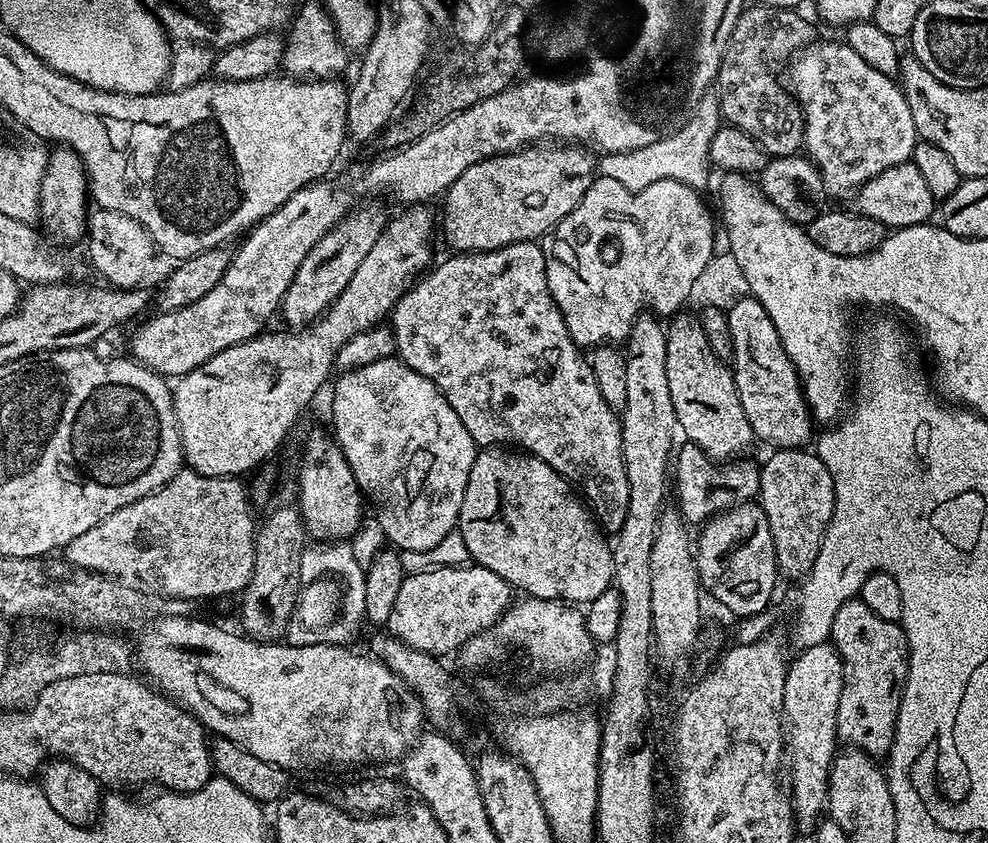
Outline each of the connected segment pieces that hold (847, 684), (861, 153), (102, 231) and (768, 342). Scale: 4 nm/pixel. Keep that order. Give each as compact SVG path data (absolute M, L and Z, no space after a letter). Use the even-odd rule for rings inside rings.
M850 598L834 614L830 643L844 667L842 698L838 698L836 711L837 741L873 758L887 757L894 742L900 699L908 677L908 639L904 629L897 622L878 618L859 598Z
M813 42L803 49L791 61L790 67L787 69L788 80L790 85L791 95L794 97L797 104L802 109L804 118L804 148L807 155L816 164L816 169L822 174L824 179L824 187L828 189L833 197L844 196L855 193L856 189L860 188L866 182L870 182L870 178L874 178L878 174L882 174L882 170L890 170L890 166L898 166L899 164L909 163L912 159L912 151L918 139L916 135L916 127L914 126L914 114L910 114L910 106L904 97L903 87L893 77L882 74L878 70L874 70L874 66L870 66L870 62L866 62L866 58L856 53L846 42L840 44L820 44L821 42Z
M97 207L86 220L86 241L88 240L88 260L92 268L101 276L105 285L117 290L135 288L141 283L144 271L152 260L154 245L148 231L134 218L121 212Z
M751 296L739 299L727 309L727 313L735 388L753 437L774 450L807 447L813 439L811 408L804 396L800 376L782 346L778 328L762 304Z

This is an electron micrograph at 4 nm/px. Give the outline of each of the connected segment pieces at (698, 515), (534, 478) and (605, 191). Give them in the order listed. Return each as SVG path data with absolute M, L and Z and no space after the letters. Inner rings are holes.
M681 443L674 456L674 488L681 518L689 525L700 526L720 512L737 504L752 502L760 495L760 464L744 462L716 463L696 444Z
M500 446L477 451L466 494L462 494L458 531L469 557L479 567L494 570L517 593L539 600L558 600L568 606L587 606L598 594L613 587L612 550L599 527L573 485L538 457Z
M597 175L593 179L592 185L586 190L582 202L578 202L578 206L574 206L574 210L570 210L570 214L566 214L566 218L562 218L562 222L558 222L555 228L548 233L542 244L546 262L546 282L554 302L566 322L566 330L570 330L570 338L575 342L577 348L591 350L601 346L619 345L621 342L627 341L634 322L645 310L651 309L660 318L671 318L683 309L680 307L684 303L689 303L694 282L713 258L714 249L712 247L716 244L716 228L712 225L712 216L708 213L708 208L704 205L700 194L697 189L677 180L659 180L646 186L646 190L631 192L622 182L614 182L614 178Z

